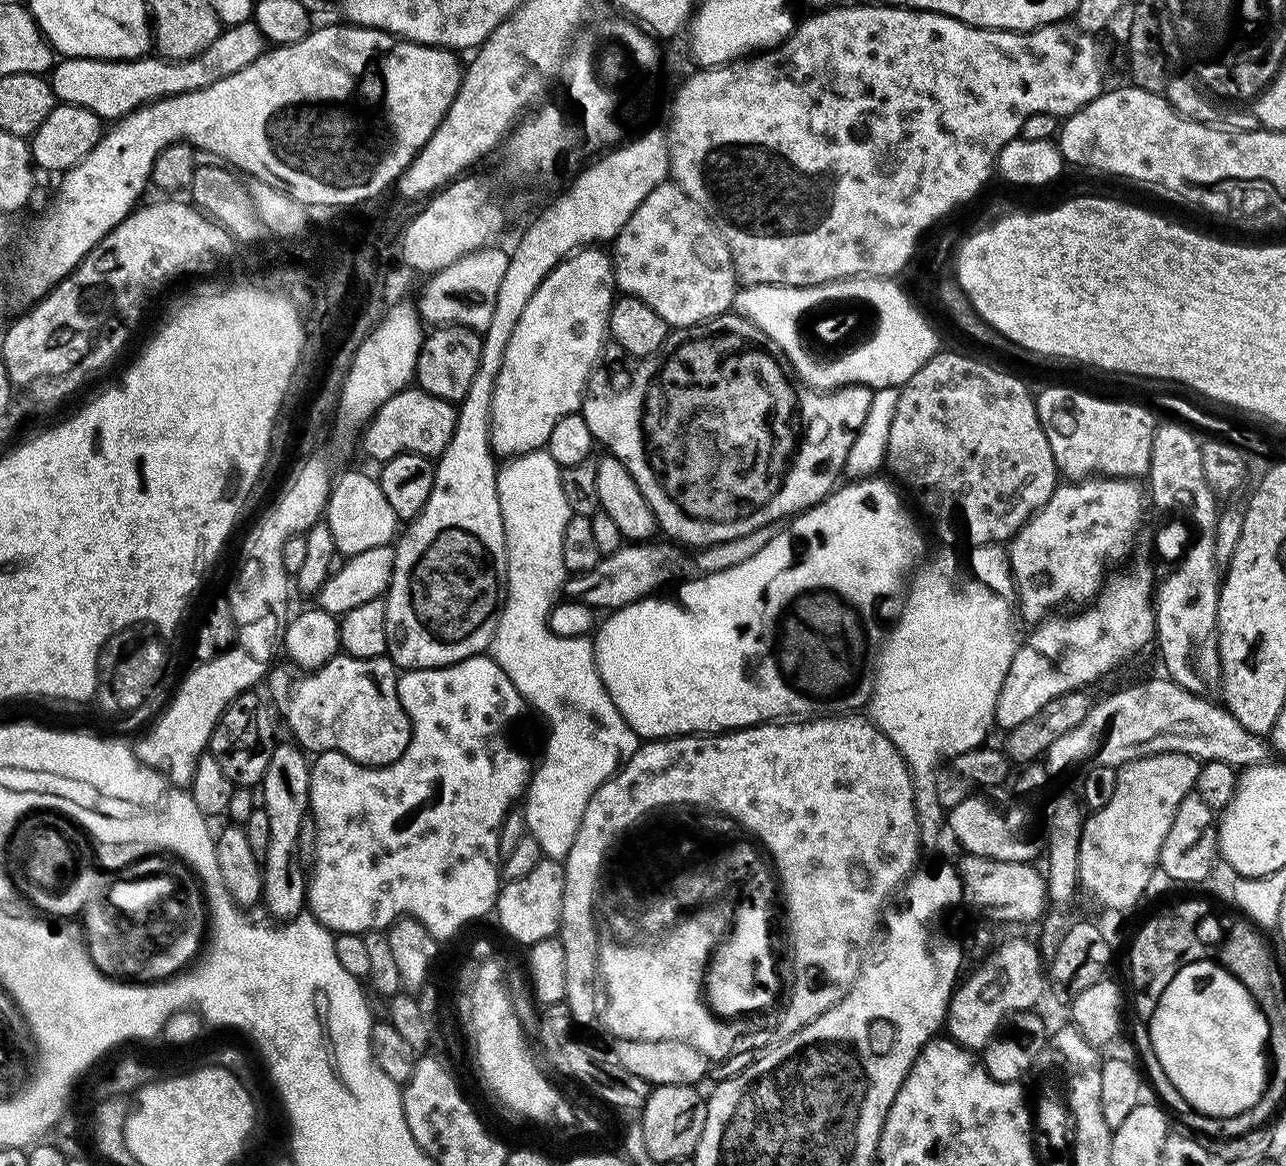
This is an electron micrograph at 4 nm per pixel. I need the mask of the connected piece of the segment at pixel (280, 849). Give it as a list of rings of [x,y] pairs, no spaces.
[[[277,743],[262,785],[262,807],[270,822],[269,845],[262,861],[262,904],[268,907],[267,915],[276,922],[295,919],[305,911],[308,903],[309,877],[298,856],[302,820],[310,814],[310,764],[304,759],[305,753],[293,743]]]

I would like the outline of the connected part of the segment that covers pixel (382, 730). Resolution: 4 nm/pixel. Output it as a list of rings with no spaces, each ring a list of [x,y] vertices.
[[[338,654],[321,668],[301,675],[304,677],[296,685],[288,684],[282,673],[275,672],[267,681],[268,692],[276,699],[295,743],[305,753],[341,752],[363,768],[383,768],[406,754],[412,723],[398,698],[400,678],[391,656],[358,658]]]

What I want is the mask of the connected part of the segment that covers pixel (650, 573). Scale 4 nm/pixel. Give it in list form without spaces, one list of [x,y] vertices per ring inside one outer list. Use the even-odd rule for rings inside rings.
[[[628,542],[608,555],[601,555],[597,565],[592,570],[586,570],[580,575],[569,575],[562,589],[565,597],[580,600],[594,610],[615,610],[624,608],[627,604],[635,604],[653,595],[652,592],[663,580],[672,576],[676,563],[680,560],[681,549],[671,543]]]

